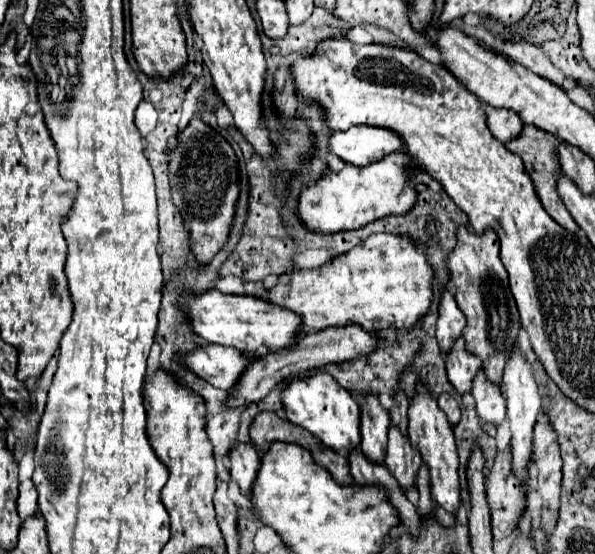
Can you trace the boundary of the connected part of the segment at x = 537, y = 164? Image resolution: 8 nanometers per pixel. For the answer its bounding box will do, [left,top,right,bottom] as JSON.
[507,125,579,233]

